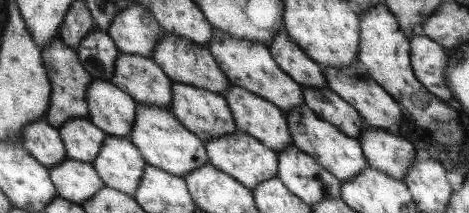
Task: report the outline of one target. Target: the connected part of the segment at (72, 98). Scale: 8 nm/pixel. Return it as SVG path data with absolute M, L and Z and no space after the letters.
M58 36L53 37L53 40L49 41L41 49L41 59L51 87L49 108L45 113L44 121L59 131L60 126L66 124L68 120L77 118L87 119L89 111L85 93L93 79L86 73L83 65L77 59L75 50L64 45Z

